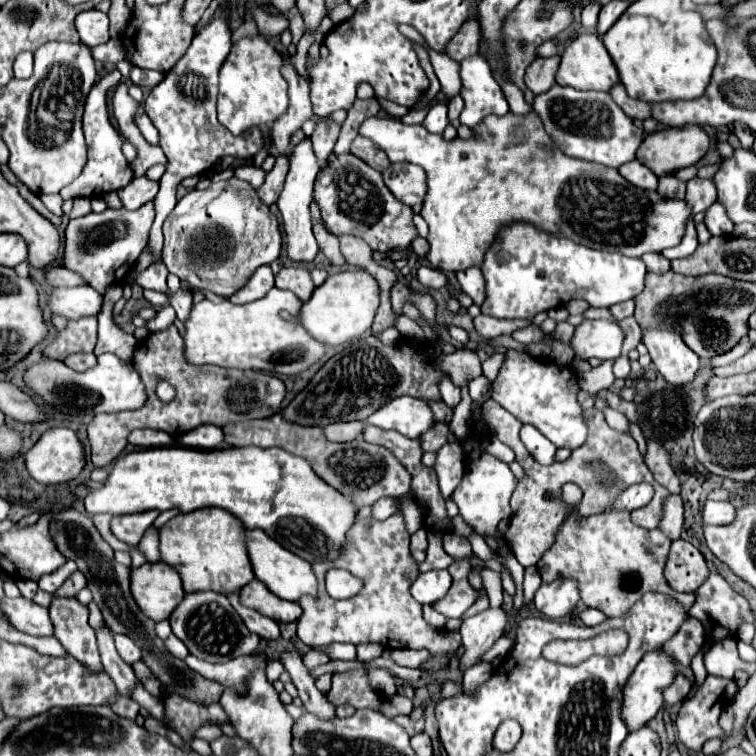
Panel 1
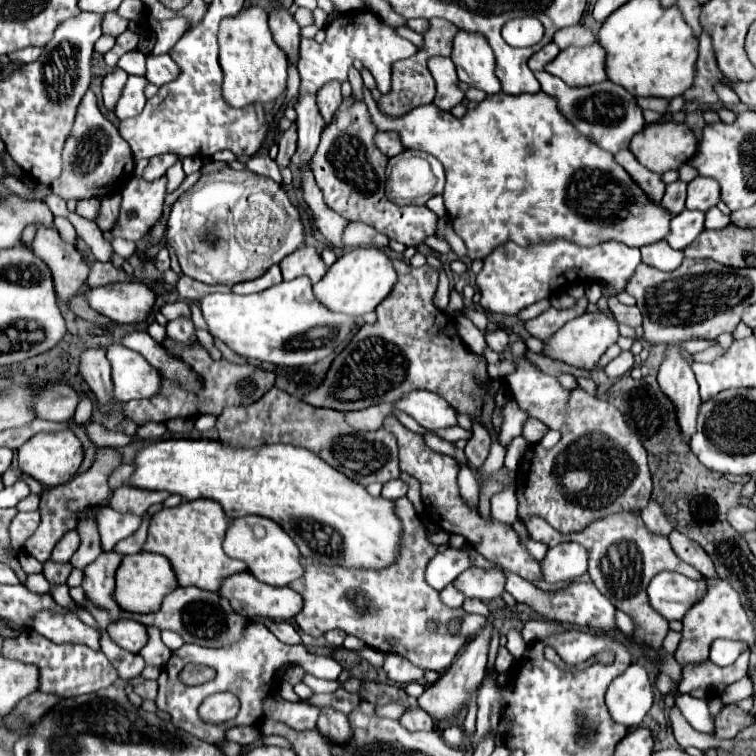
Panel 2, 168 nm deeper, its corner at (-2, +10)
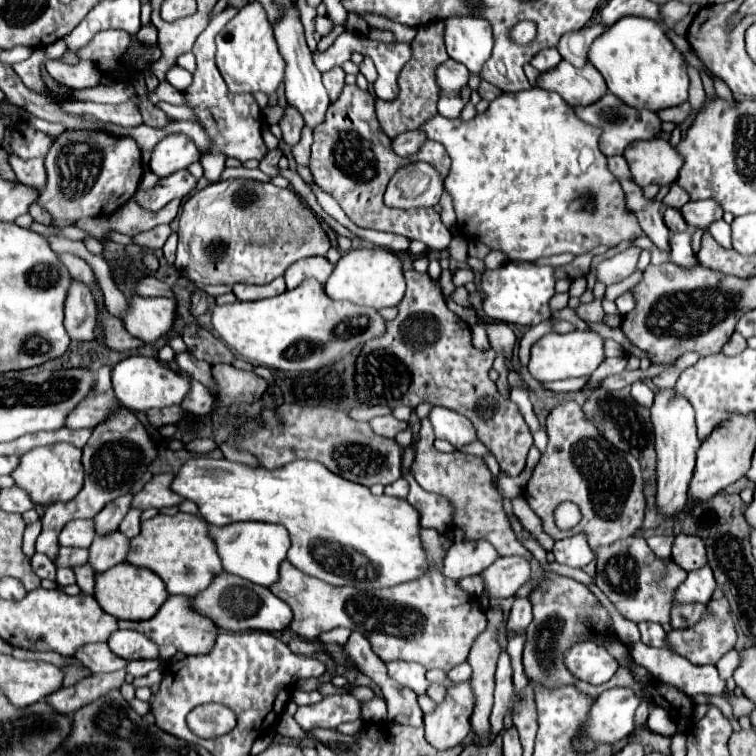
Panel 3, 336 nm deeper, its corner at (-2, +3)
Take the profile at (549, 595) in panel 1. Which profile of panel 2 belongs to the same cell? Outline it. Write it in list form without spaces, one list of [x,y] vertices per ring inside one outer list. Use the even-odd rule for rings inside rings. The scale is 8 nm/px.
[[[561,542],[559,546],[549,548],[541,564],[545,582],[559,582],[569,578],[579,580],[587,572],[587,554],[579,542]]]

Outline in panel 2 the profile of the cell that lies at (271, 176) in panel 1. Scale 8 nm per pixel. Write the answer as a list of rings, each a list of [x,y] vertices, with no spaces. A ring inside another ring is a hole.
[[[291,124],[291,128],[281,134],[277,146],[279,146],[277,164],[279,164],[279,166],[289,166],[291,156],[295,154],[295,148],[297,148],[297,126],[295,126],[295,124]]]

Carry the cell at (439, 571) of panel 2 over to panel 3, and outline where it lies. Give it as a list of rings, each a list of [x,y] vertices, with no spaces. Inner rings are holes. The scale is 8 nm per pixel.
[[[487,541],[453,543],[443,561],[443,577],[463,579],[481,573],[497,559],[497,551]]]

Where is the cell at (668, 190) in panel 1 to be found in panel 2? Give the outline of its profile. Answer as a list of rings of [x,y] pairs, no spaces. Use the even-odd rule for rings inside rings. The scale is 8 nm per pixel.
[[[677,180],[667,186],[661,206],[665,206],[665,210],[669,210],[673,216],[677,216],[681,210],[685,210],[685,196],[687,196],[687,184]]]

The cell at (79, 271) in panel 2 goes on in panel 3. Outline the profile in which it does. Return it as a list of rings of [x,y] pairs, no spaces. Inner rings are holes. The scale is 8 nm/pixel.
[[[73,279],[65,299],[65,329],[75,341],[91,341],[97,321],[97,305],[89,287]]]

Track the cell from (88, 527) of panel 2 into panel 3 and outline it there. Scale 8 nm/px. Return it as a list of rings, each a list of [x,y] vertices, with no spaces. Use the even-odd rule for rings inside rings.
[[[121,495],[117,497],[115,501],[107,503],[95,517],[93,517],[93,523],[95,523],[95,535],[99,537],[107,537],[111,533],[117,531],[121,519],[125,517],[125,513],[129,511],[129,501],[131,501],[131,495]]]

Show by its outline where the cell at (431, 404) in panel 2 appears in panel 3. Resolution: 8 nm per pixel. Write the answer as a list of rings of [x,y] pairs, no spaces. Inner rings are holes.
[[[433,407],[427,417],[433,425],[435,437],[449,441],[457,449],[477,439],[471,421],[467,421],[467,417],[459,415],[457,411],[449,411],[445,407]]]

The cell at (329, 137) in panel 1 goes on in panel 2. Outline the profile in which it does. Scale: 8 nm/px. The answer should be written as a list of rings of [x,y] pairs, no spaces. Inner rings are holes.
[[[327,82],[325,86],[321,86],[319,94],[317,94],[317,104],[319,104],[319,110],[325,118],[325,122],[329,124],[337,106],[341,104],[343,96],[341,96],[341,82]]]

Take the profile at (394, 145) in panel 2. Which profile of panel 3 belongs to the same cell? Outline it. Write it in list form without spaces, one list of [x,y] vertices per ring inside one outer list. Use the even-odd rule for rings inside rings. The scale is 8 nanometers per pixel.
[[[407,131],[407,133],[401,133],[399,137],[395,137],[391,141],[391,149],[399,155],[399,157],[409,157],[413,153],[419,151],[419,147],[423,145],[427,137],[419,131]]]

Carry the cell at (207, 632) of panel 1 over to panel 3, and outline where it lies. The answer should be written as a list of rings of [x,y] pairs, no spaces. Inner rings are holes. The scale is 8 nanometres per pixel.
[[[171,595],[155,617],[149,621],[119,621],[119,629],[137,629],[139,633],[145,633],[153,643],[157,645],[175,645],[177,651],[185,655],[205,655],[211,653],[215,647],[215,641],[219,637],[219,627],[209,619],[199,615],[193,607],[189,597],[185,595]]]

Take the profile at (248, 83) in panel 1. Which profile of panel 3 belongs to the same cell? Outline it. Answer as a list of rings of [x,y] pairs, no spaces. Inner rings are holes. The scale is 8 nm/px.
[[[257,1],[247,3],[243,9],[239,9],[237,17],[233,17],[233,21],[229,21],[225,29],[221,29],[215,43],[217,43],[215,63],[231,93],[259,93],[261,91],[265,95],[273,95],[277,91],[277,87],[283,81],[285,61],[273,37],[273,27],[269,25],[265,17],[265,9],[261,9]]]

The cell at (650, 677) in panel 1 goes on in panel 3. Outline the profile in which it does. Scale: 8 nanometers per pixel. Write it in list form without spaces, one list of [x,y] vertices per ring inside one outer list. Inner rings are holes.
[[[613,687],[603,691],[591,709],[589,715],[589,723],[585,723],[585,741],[583,743],[575,743],[577,751],[591,751],[595,743],[615,743],[623,737],[629,737],[635,729],[635,711],[641,705],[641,699],[637,697],[637,693],[631,687]]]

